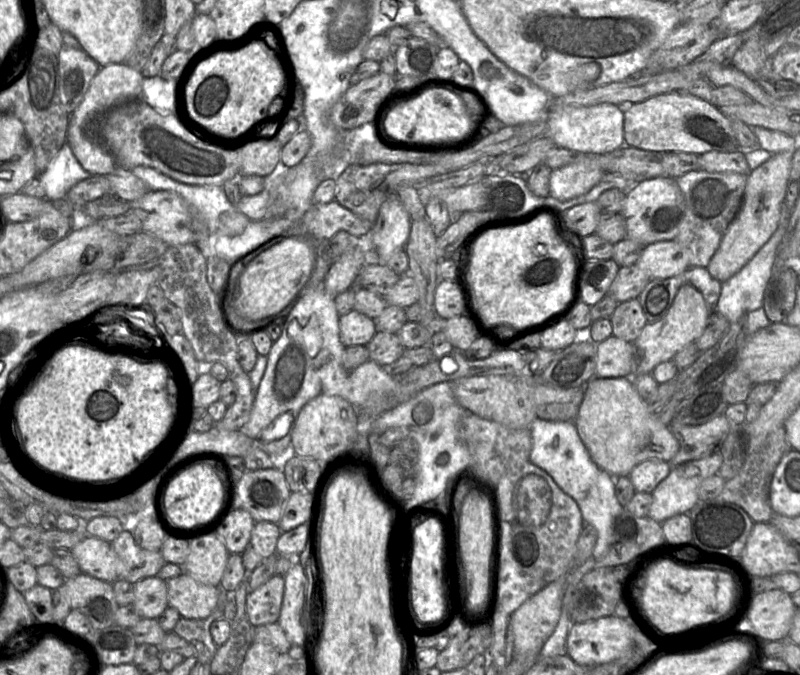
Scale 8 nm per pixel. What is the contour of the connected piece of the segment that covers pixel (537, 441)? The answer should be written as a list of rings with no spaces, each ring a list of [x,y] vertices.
[[[536,418],[530,426],[532,448],[529,461],[545,470],[555,483],[577,503],[585,524],[597,530],[592,557],[599,560],[611,543],[614,522],[624,508],[615,495],[615,477],[601,469],[591,458],[573,421]]]

